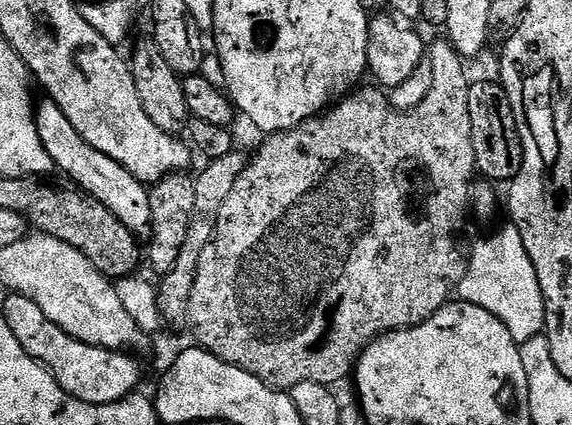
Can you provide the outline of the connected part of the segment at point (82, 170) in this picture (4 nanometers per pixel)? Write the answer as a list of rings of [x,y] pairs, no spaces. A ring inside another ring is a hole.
[[[52,101],[38,103],[36,107],[36,122],[38,124],[38,136],[44,145],[44,149],[52,157],[55,168],[66,175],[71,175],[75,179],[77,186],[83,192],[89,194],[92,199],[99,199],[108,210],[114,208],[114,201],[118,199],[128,199],[128,173],[118,169],[118,164],[112,165],[112,161],[106,161],[106,155],[100,157],[100,152],[92,153],[92,146],[84,147],[78,139],[76,133],[72,133],[72,124],[64,121],[66,114],[60,110]]]

